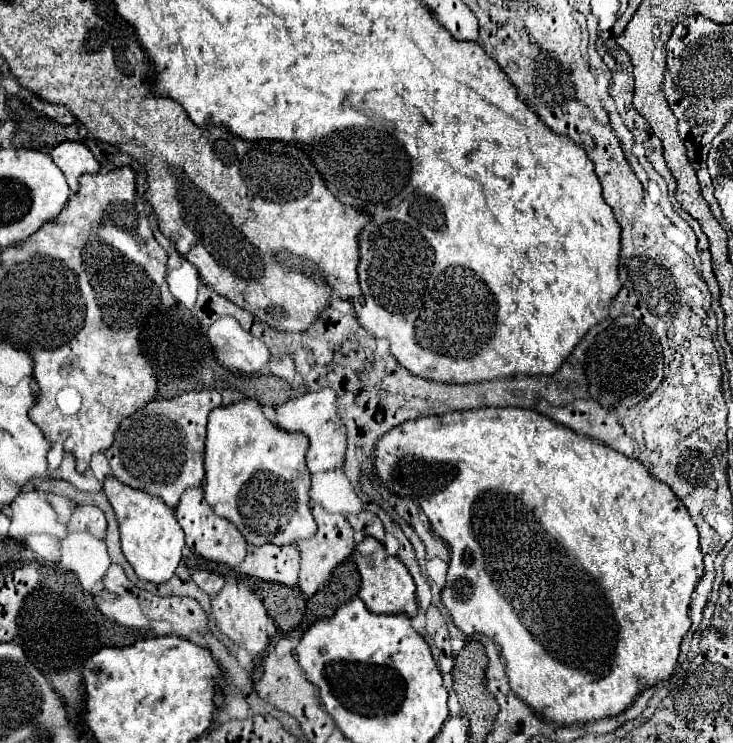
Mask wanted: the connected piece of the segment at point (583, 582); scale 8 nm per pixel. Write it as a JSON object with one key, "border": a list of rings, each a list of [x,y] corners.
{"border":[[[484,407],[418,417],[394,427],[378,443],[380,445],[376,445],[374,459],[378,477],[388,485],[390,491],[394,489],[396,495],[416,495],[432,529],[450,545],[452,559],[446,585],[442,589],[442,603],[452,615],[454,625],[464,633],[484,633],[502,647],[510,687],[528,707],[540,713],[546,721],[562,727],[574,723],[586,725],[596,719],[616,717],[636,701],[646,685],[652,687],[664,679],[670,679],[678,663],[680,643],[690,629],[688,605],[692,591],[704,573],[704,565],[698,545],[698,529],[684,505],[674,497],[668,485],[648,475],[640,461],[628,459],[608,445],[594,443],[590,437],[578,435],[536,411],[526,411],[520,407]]]}

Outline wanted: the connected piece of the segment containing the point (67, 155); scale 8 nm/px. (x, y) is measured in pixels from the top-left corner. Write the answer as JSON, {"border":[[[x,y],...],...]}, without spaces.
{"border":[[[64,141],[64,143],[60,143],[52,151],[52,159],[62,169],[72,193],[76,193],[76,189],[78,189],[80,175],[100,171],[100,163],[92,155],[92,151],[80,141]]]}

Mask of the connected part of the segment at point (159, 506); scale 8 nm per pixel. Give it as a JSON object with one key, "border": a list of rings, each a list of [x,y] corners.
{"border":[[[108,475],[102,485],[120,523],[122,553],[128,559],[128,563],[134,567],[136,575],[152,583],[168,581],[174,575],[184,549],[184,533],[174,517],[174,509],[164,505],[160,497],[154,497],[140,489],[132,489],[122,481],[116,481],[112,475]]]}

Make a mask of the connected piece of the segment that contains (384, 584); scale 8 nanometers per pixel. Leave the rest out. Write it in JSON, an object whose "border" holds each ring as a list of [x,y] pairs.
{"border":[[[364,537],[356,545],[352,557],[354,557],[354,563],[356,563],[360,577],[362,577],[358,597],[366,603],[366,607],[372,613],[384,613],[384,615],[406,613],[410,617],[414,617],[418,613],[418,605],[416,605],[416,597],[414,597],[416,587],[414,587],[414,581],[410,577],[408,569],[396,557],[388,555],[380,541],[376,541],[374,537]]]}

